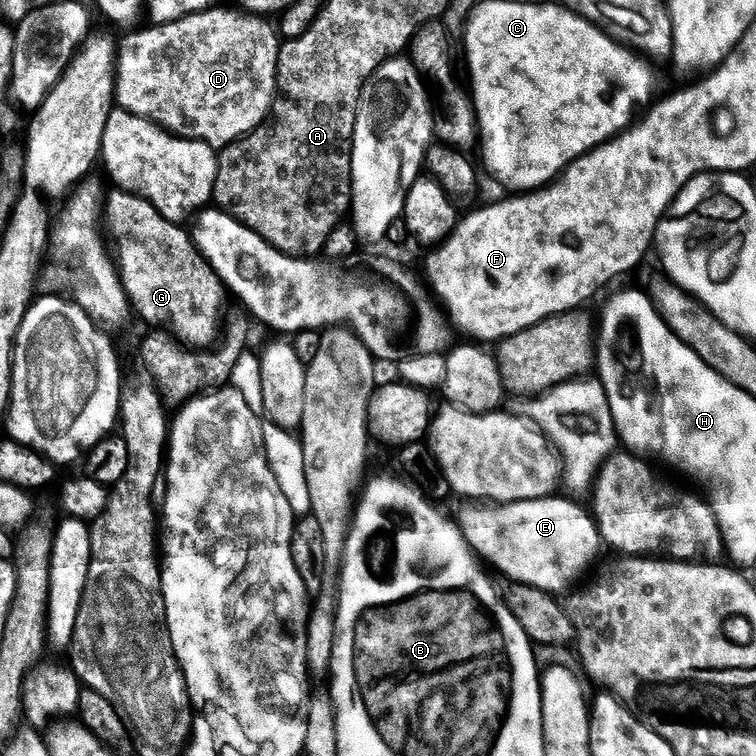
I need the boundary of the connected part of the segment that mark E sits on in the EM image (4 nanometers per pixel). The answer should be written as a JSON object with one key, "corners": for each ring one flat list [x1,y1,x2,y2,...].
{"corners":[[523,500,513,504,468,506,458,515,460,532,481,561,493,564,509,581,561,594,592,563,602,549,600,529,591,515,568,500]]}

